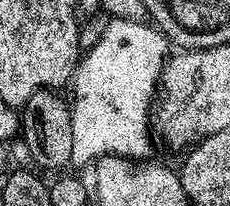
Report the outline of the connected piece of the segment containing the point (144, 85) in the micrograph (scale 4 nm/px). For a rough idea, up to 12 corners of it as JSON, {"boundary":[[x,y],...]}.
{"boundary":[[114,19],[72,78],[70,165],[142,159],[172,49]]}

